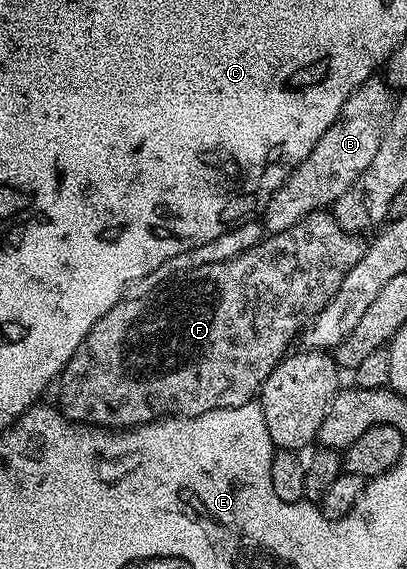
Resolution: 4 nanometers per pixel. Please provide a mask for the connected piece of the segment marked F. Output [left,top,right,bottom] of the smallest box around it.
[57,211,365,431]

